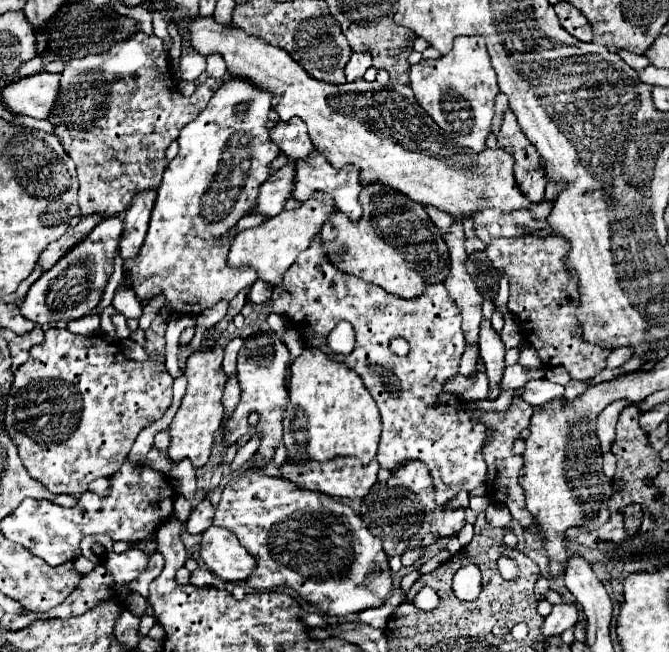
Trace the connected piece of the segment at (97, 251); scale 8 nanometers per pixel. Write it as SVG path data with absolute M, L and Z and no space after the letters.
M114 215L96 225L96 229L78 243L66 257L62 257L50 271L30 287L24 303L20 305L22 317L34 323L50 323L50 321L72 321L88 315L102 299L104 287L112 275L112 261L116 255L116 247L122 237L122 217Z

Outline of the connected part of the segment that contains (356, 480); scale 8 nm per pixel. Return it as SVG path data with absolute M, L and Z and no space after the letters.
M334 457L334 461L318 463L318 461L306 461L304 465L292 465L290 459L286 459L280 467L280 475L284 479L290 479L300 489L320 491L332 497L348 497L348 499L362 499L370 491L370 487L376 483L378 473L378 461L372 459L368 465L362 465L362 461L354 457Z

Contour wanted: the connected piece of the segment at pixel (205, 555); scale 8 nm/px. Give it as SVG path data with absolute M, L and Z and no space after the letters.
M214 525L202 535L200 557L210 571L230 583L244 581L256 567L256 559L240 545L234 533Z

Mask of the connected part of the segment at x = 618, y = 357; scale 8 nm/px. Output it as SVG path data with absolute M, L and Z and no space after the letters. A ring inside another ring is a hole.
M624 349L622 353L620 351L614 351L610 357L608 357L608 369L614 369L614 367L622 367L630 357L632 357L632 353L634 353L634 349Z

